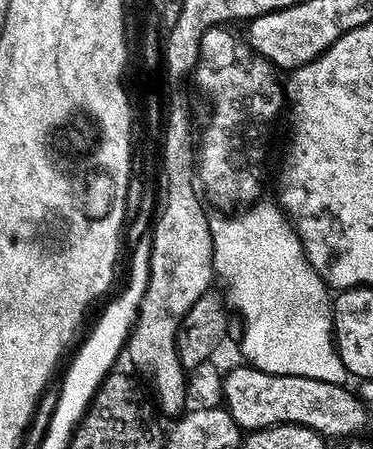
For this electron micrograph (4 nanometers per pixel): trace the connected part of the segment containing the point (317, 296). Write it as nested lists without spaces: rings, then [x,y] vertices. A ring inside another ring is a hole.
[[[254,202],[240,213],[221,213],[209,220],[213,238],[213,270],[225,286],[227,303],[241,314],[245,332],[241,335],[241,351],[252,366],[276,375],[298,375],[315,381],[344,384],[347,372],[337,352],[333,337],[333,299],[330,288],[310,265],[288,215],[280,206]]]

